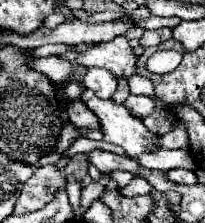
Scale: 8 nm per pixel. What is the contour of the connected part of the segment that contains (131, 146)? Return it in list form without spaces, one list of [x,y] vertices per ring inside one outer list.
[[[84,91],[82,93],[82,101],[88,105],[88,109],[92,109],[96,113],[96,117],[100,119],[100,125],[102,125],[102,133],[104,133],[104,141],[106,143],[112,143],[112,145],[118,145],[126,151],[128,157],[138,157],[142,153],[152,153],[152,151],[158,151],[158,149],[186,149],[189,147],[189,139],[184,135],[184,129],[182,125],[174,127],[170,133],[166,135],[156,135],[156,133],[150,133],[146,129],[146,125],[136,119],[134,115],[130,115],[130,111],[122,105],[116,105],[114,101],[102,101],[98,99],[92,91]]]

